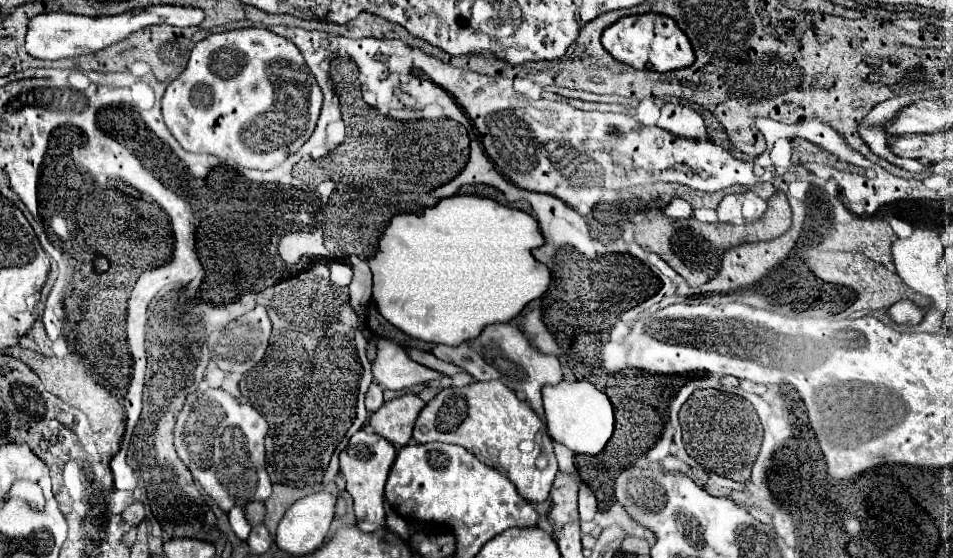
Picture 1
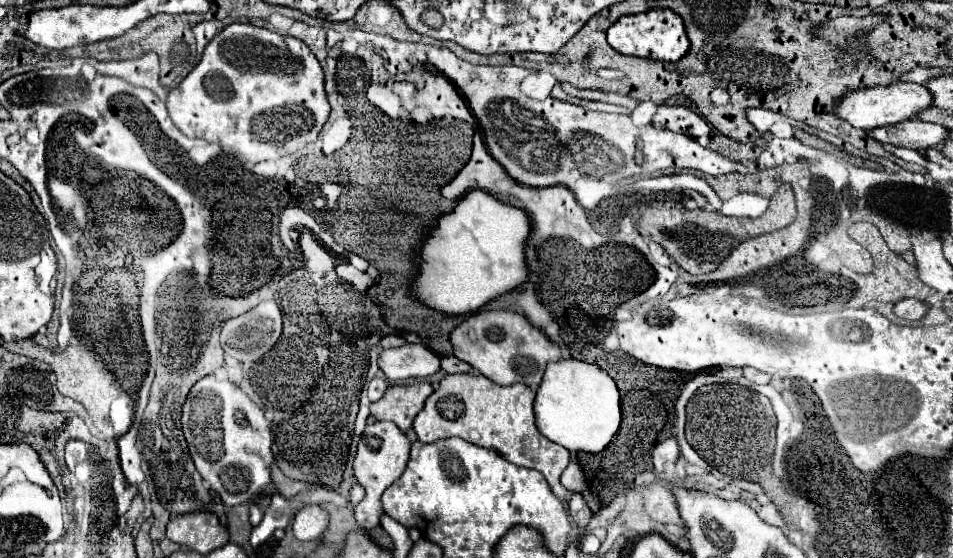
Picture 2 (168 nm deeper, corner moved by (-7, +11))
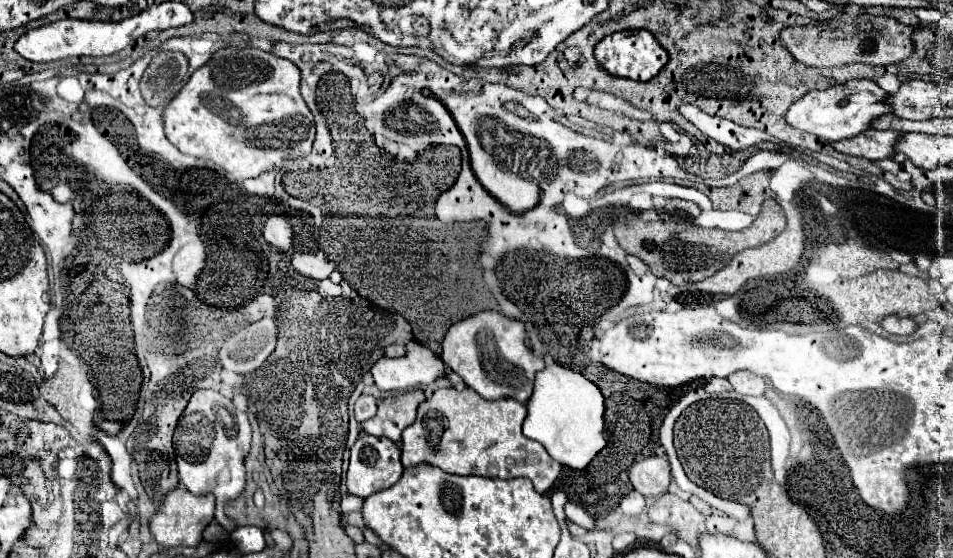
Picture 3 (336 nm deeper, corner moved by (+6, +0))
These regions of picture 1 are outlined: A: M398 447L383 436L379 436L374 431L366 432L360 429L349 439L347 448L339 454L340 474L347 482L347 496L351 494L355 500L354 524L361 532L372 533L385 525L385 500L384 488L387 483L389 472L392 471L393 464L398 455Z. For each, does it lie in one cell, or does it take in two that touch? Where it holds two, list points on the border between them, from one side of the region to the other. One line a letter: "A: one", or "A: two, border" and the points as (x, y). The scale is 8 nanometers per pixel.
A: one

